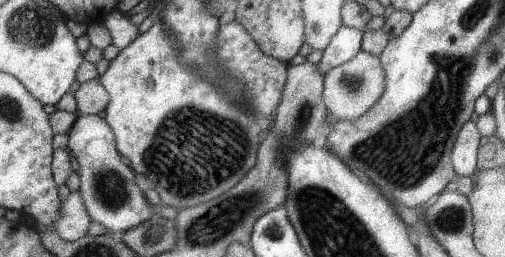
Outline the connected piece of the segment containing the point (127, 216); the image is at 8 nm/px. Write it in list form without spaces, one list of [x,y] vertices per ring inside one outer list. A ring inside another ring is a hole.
[[[102,114],[77,116],[67,134],[67,146],[71,147],[72,155],[76,156],[76,161],[80,164],[74,188],[82,194],[92,221],[98,221],[108,233],[119,236],[153,216],[150,202],[146,201],[140,187],[136,187],[134,171],[124,163],[115,142],[115,132]]]

